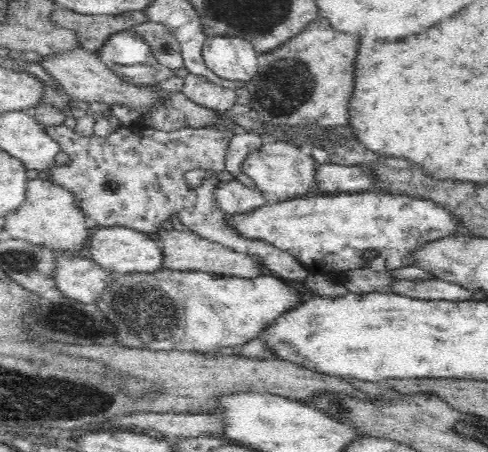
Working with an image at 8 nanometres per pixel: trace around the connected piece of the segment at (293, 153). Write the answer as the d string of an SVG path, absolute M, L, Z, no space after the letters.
M264 139L258 148L252 148L241 161L240 170L254 180L260 192L278 194L280 200L302 197L314 186L314 159L307 149L292 143Z

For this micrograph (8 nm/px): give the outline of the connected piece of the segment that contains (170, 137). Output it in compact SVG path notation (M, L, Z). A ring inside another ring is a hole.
M63 124L56 126L44 126L46 135L60 145L70 157L70 164L58 166L55 162L50 164L48 182L53 186L64 189L73 198L73 208L77 209L82 216L90 218L94 224L104 226L104 228L128 228L136 232L151 236L156 234L166 220L170 220L170 215L177 213L182 224L188 231L199 235L201 238L218 242L224 247L231 248L236 252L252 257L260 263L263 270L270 270L272 274L288 280L304 280L310 272L289 252L281 251L276 247L271 247L264 243L249 243L242 240L240 236L233 235L232 232L222 228L221 221L225 215L212 204L212 188L220 181L219 173L225 170L225 156L232 138L236 134L233 128L183 128L177 131L163 131L149 129L130 130L128 127L120 126L116 131L107 137L96 135L84 138L76 131ZM190 170L204 170L206 176L200 186L190 189L186 184L186 172Z

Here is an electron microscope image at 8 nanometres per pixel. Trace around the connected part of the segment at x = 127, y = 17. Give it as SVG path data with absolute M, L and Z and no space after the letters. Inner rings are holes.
M56 8L50 16L55 26L74 32L76 46L94 53L108 37L116 32L132 29L146 21L143 11L128 11L119 15L78 15L74 11Z

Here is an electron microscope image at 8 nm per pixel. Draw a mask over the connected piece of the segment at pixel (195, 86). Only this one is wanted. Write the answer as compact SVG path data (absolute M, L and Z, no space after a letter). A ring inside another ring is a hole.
M188 73L183 84L183 93L196 104L224 112L237 102L235 89L226 88L210 82L201 76Z

